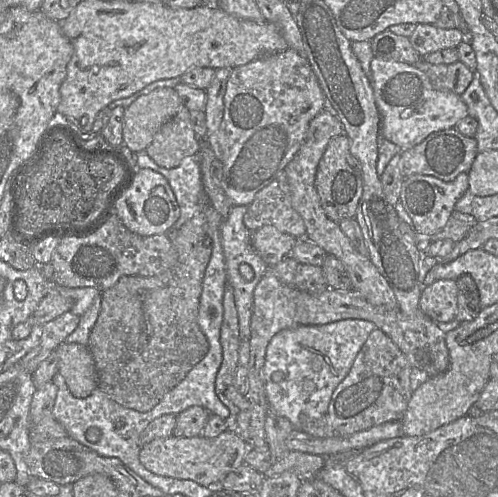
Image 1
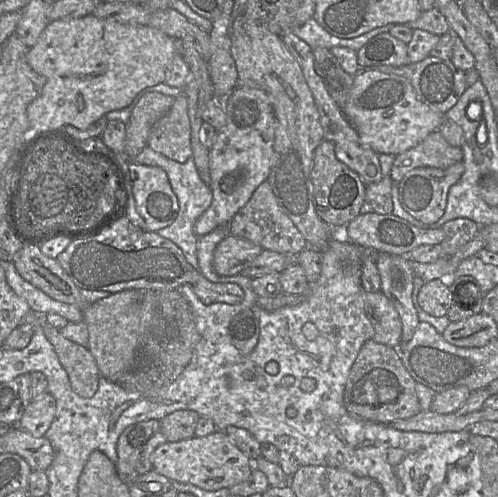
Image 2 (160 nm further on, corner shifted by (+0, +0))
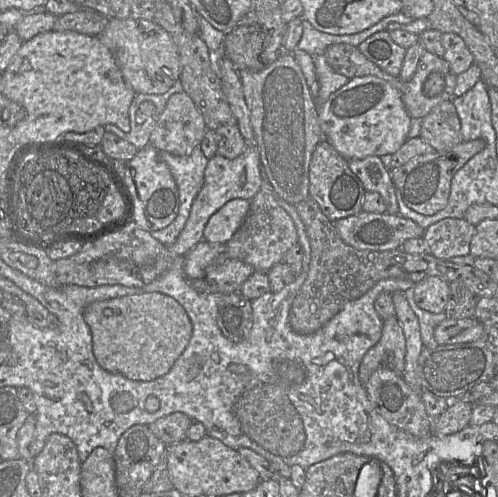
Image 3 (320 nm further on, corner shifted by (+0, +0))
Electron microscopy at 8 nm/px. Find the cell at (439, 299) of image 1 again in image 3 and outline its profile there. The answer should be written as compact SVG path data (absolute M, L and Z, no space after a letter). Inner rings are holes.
M426 277L414 287L417 306L433 314L445 312L450 297L449 283L439 277Z

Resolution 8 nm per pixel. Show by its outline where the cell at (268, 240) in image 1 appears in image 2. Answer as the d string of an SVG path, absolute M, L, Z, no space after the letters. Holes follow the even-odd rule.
M228 234L214 250L213 268L221 276L236 275L262 251L259 245Z

